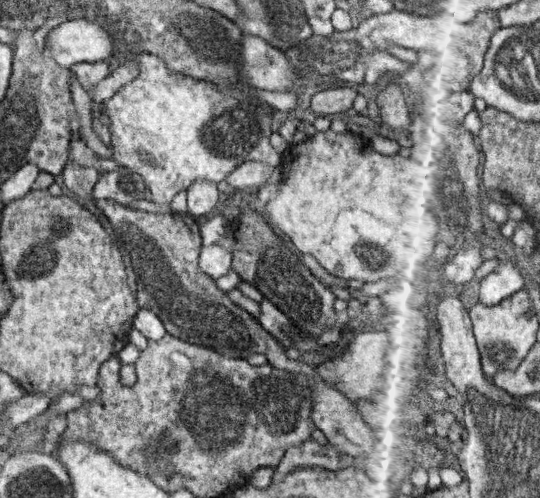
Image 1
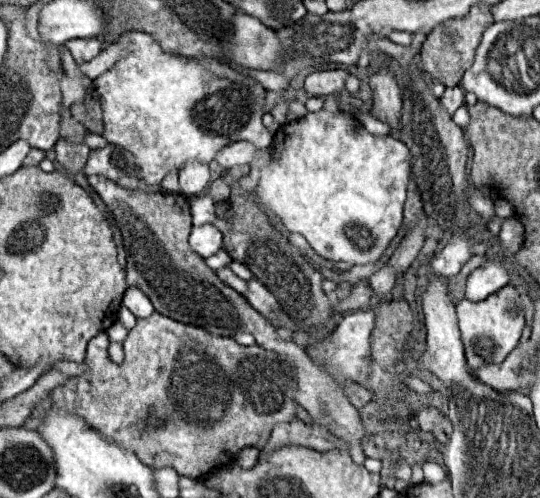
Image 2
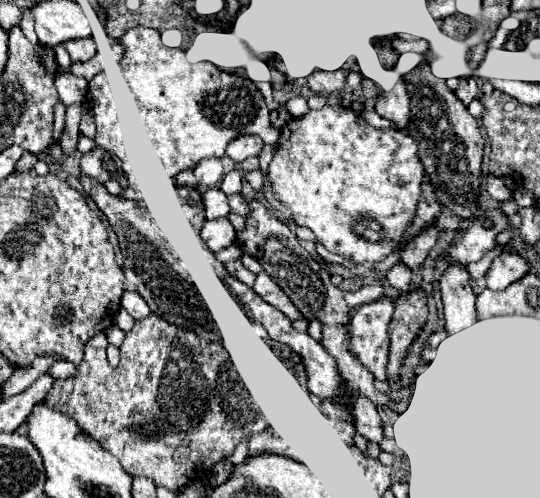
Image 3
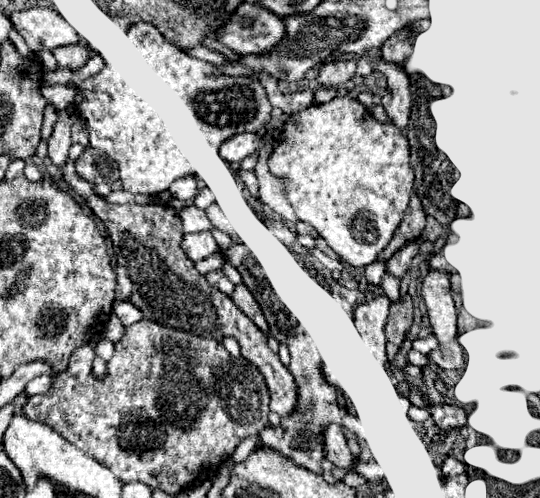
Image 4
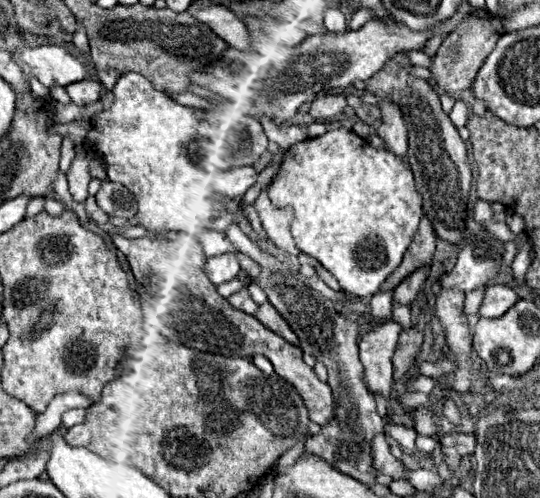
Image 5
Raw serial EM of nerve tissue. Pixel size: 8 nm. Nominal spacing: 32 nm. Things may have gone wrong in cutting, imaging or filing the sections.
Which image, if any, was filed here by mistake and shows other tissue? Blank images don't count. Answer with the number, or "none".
none

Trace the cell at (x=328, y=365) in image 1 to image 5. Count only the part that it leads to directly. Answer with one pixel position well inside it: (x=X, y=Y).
(x=376, y=348)

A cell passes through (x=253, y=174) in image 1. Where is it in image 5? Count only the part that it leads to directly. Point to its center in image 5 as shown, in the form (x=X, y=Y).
(x=235, y=183)

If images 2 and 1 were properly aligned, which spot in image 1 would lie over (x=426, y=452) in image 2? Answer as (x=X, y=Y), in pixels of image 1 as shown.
(x=443, y=458)

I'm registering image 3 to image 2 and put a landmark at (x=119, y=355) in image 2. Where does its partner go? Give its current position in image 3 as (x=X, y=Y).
(x=115, y=357)

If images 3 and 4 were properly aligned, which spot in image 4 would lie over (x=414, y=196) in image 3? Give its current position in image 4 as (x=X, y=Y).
(x=404, y=201)

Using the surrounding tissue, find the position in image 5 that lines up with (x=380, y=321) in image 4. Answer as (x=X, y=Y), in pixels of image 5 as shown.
(x=388, y=350)

